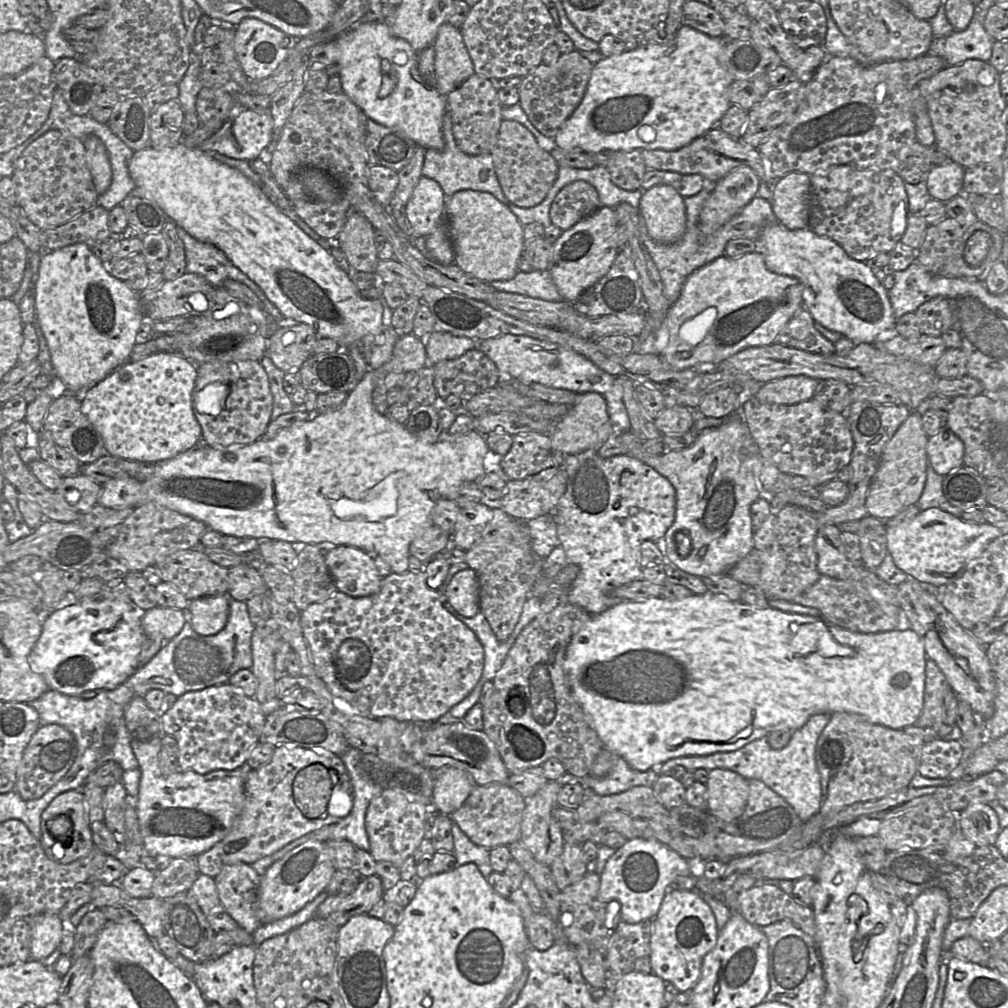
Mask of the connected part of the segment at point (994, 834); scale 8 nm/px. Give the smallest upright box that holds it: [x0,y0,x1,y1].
[958,803,1000,847]

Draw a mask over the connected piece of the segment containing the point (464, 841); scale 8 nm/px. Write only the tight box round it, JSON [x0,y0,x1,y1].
[452,821,493,878]

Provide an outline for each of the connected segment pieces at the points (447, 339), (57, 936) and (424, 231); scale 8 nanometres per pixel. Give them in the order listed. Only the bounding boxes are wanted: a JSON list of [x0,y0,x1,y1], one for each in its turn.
[[425,329,476,365],[30,914,65,960],[405,176,446,237]]

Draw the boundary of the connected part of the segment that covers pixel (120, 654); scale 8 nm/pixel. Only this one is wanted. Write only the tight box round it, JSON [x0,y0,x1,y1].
[29,599,146,696]

